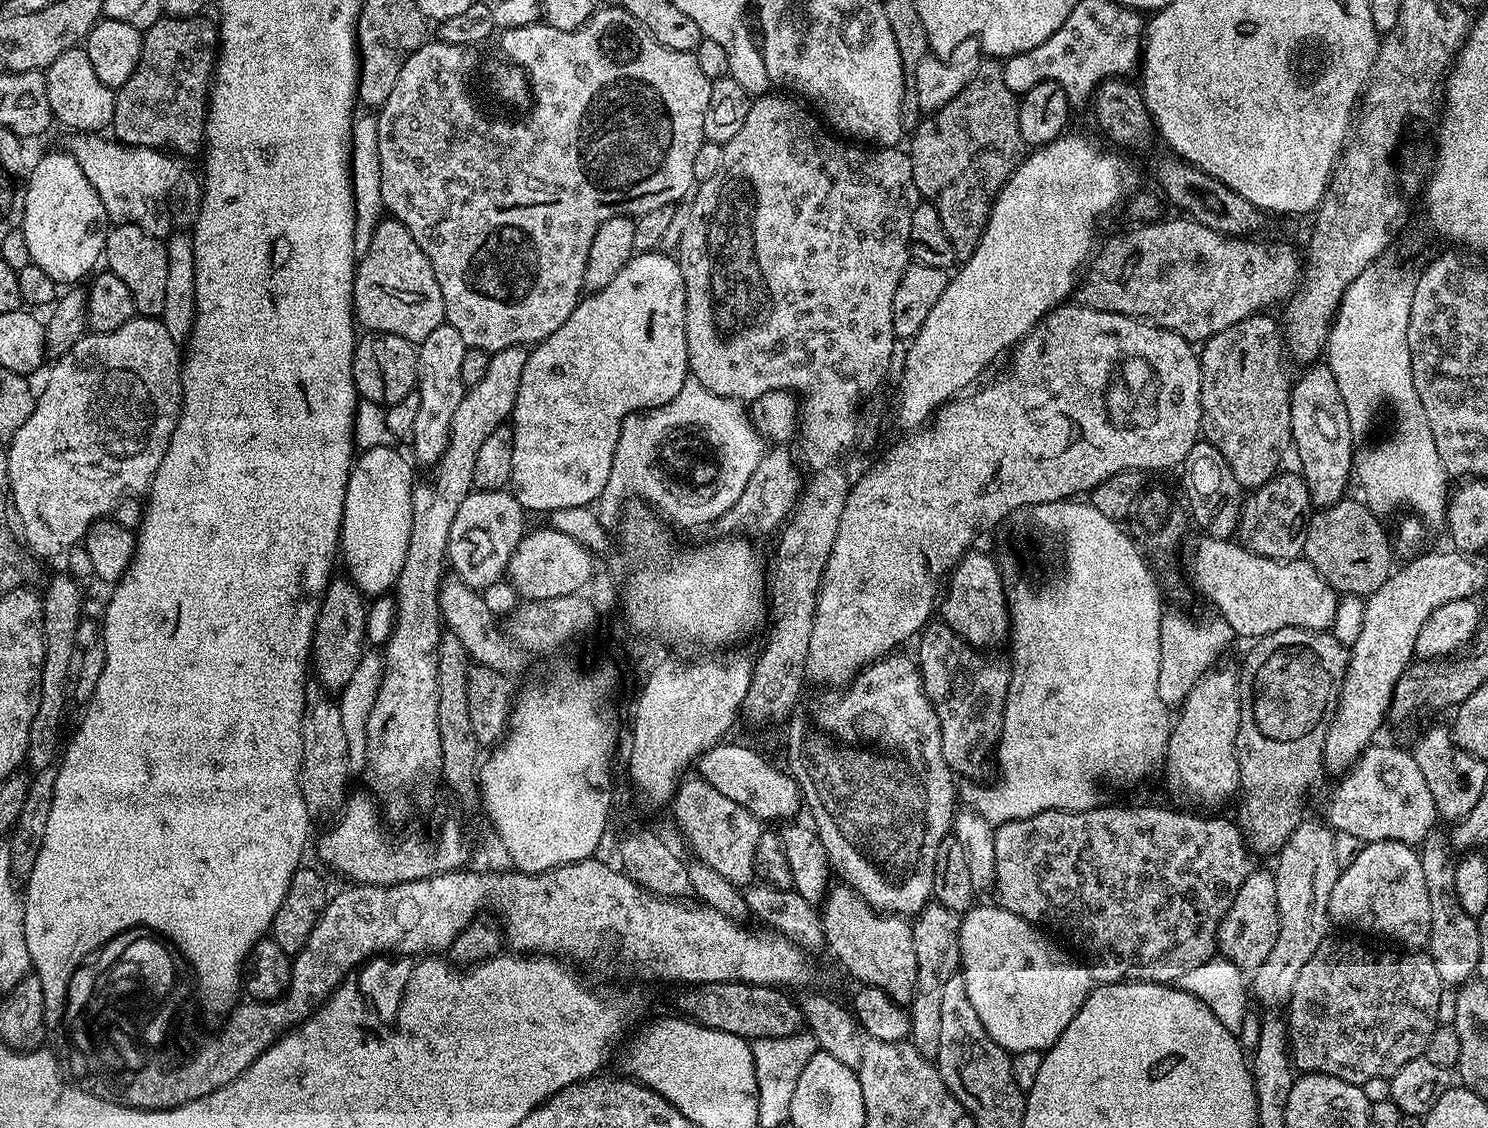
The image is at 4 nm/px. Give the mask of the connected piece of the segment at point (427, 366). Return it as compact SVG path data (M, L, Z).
M442 323L418 345L418 419L414 422L414 430L410 447L411 455L416 455L415 463L439 465L440 459L450 438L450 422L454 418L454 410L458 410L458 402L462 402L466 391L462 382L462 358L464 343L454 326Z

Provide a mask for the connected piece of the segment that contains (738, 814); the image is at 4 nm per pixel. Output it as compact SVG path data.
M685 779L676 789L676 824L692 847L692 856L701 860L710 870L722 874L733 886L747 886L757 875L756 847L762 831L761 821L751 816L738 802L730 802L726 794L718 794L706 781Z

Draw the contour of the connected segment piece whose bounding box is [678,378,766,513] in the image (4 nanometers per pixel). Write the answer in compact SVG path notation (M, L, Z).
M691 378L685 380L678 394L680 404L684 404L684 424L704 426L708 430L710 440L718 446L722 462L722 480L720 484L714 484L712 490L708 490L708 500L714 500L726 513L746 490L747 482L750 482L751 475L765 454L766 443L762 440L763 435L757 430L755 423L751 423L746 417L745 405L741 401L708 393L704 386Z

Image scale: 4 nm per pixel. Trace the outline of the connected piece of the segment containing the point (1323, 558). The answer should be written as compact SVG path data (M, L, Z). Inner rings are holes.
M1346 496L1332 507L1317 509L1308 521L1303 557L1338 594L1366 598L1389 577L1394 566L1392 550L1378 519L1367 503Z

